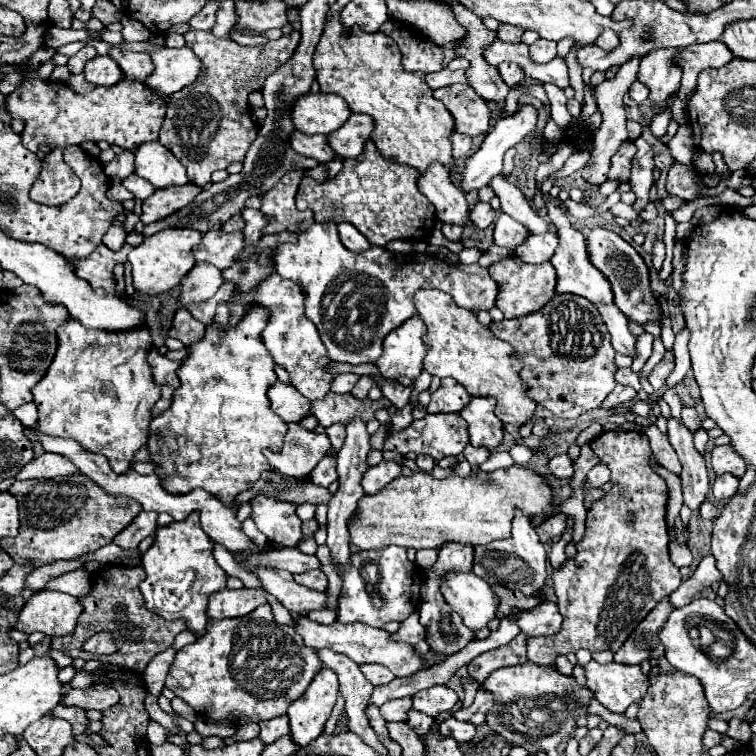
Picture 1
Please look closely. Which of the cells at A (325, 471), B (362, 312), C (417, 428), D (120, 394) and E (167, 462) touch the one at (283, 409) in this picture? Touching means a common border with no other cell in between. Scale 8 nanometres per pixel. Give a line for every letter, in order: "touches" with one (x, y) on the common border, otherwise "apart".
A: apart
B: apart
C: apart
D: apart
E: touches (270, 405)

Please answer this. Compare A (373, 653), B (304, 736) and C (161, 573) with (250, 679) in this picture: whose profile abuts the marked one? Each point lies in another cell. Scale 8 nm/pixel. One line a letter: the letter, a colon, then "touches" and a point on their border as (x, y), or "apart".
A: touches (303, 640)
B: touches (305, 689)
C: touches (204, 629)

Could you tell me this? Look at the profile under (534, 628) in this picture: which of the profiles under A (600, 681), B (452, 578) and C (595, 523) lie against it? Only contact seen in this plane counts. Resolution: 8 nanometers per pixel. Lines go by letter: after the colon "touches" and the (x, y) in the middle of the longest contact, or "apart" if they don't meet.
A: apart
B: apart
C: touches (554, 633)

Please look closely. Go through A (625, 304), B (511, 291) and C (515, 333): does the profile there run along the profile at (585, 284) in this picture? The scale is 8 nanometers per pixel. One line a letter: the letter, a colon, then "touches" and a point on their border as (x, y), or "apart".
A: touches (598, 269)
B: touches (556, 275)
C: touches (577, 295)

